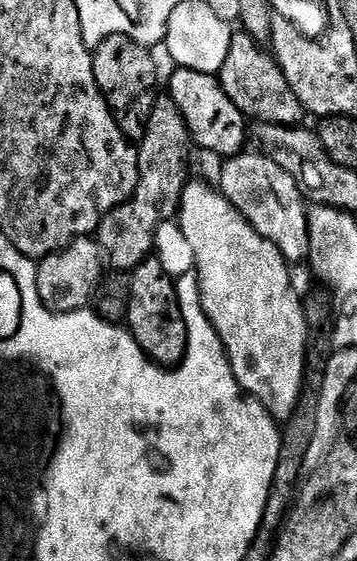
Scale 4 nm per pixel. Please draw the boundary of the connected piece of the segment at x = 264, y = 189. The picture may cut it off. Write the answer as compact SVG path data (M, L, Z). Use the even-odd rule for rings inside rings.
M249 151L225 158L221 164L222 196L228 198L242 212L244 219L259 235L282 252L287 262L294 263L301 257L303 260L310 248L310 239L301 224L298 226L290 222L290 216L294 213L293 205L297 203L299 194L292 188L292 181L287 173L269 155L261 157L260 154Z

